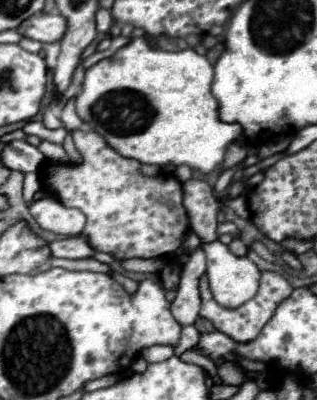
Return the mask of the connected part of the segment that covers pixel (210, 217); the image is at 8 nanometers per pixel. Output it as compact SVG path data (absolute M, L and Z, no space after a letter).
M190 179L182 187L184 187L184 207L188 211L192 231L200 237L202 243L216 241L218 211L224 207L224 203L214 197L214 191L206 181Z

